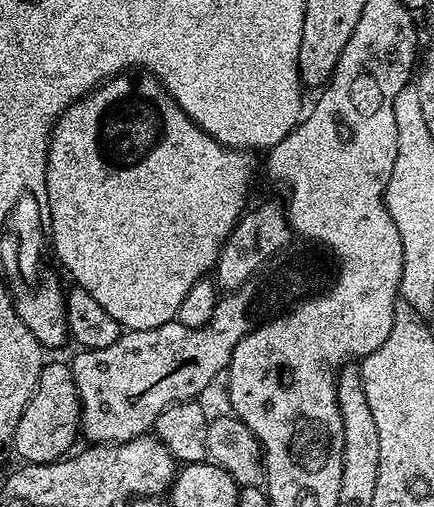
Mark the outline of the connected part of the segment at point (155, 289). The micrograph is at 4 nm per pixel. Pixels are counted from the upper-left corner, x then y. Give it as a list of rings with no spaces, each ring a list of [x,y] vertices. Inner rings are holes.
[[[120,74],[112,76],[110,80],[102,83],[99,87],[88,92],[79,100],[75,100],[70,106],[64,110],[59,116],[59,120],[55,123],[55,128],[51,131],[51,141],[49,142],[49,150],[47,151],[47,187],[45,195],[47,195],[47,204],[45,200],[45,208],[49,213],[49,244],[53,249],[55,248],[55,256],[59,259],[59,264],[68,272],[69,275],[75,279],[74,283],[78,287],[89,290],[89,294],[93,298],[93,302],[97,302],[97,306],[102,306],[105,314],[109,314],[109,318],[113,318],[120,326],[120,329],[130,330],[136,332],[137,330],[149,330],[153,326],[161,326],[167,324],[170,320],[176,319],[179,314],[179,307],[181,301],[184,300],[185,294],[189,294],[189,290],[193,290],[193,286],[198,280],[204,279],[214,269],[215,264],[219,260],[219,255],[223,249],[223,243],[229,238],[229,234],[237,226],[239,219],[243,217],[243,213],[248,211],[249,203],[247,199],[251,196],[251,183],[255,180],[255,160],[250,151],[241,148],[227,148],[221,142],[217,142],[209,134],[205,134],[203,128],[198,128],[192,120],[185,114],[185,110],[181,110],[181,106],[177,106],[177,102],[172,98],[169,93],[163,89],[163,84],[160,80],[155,79],[150,74],[139,74],[136,80],[130,80],[130,75]]]

